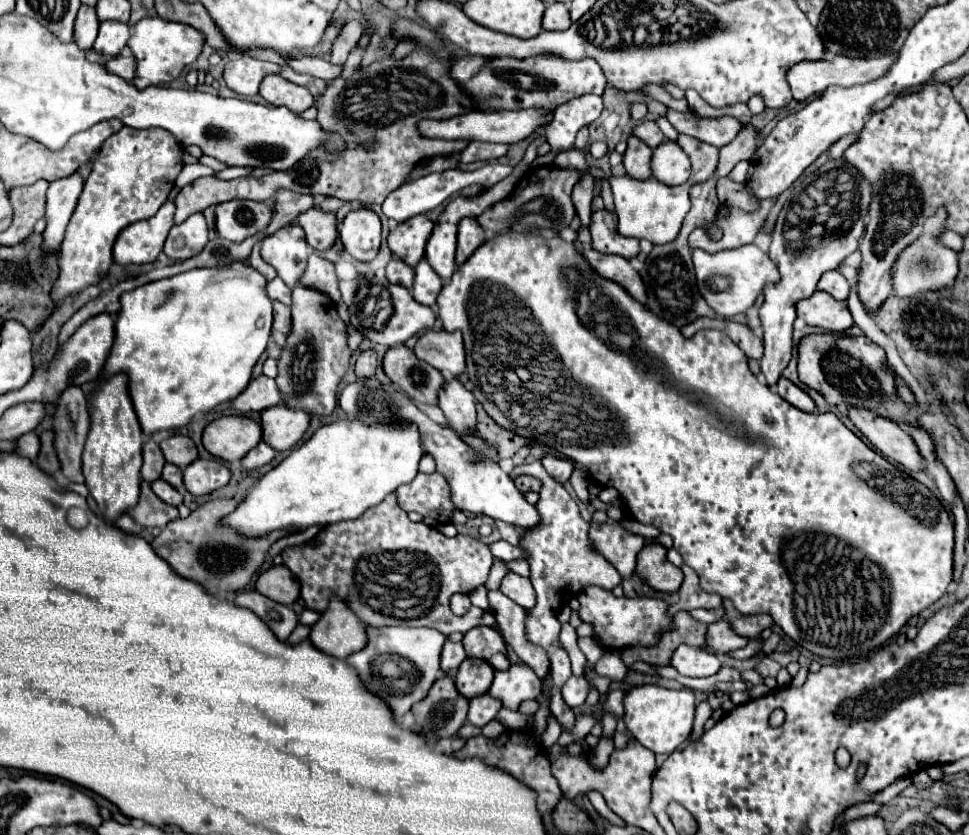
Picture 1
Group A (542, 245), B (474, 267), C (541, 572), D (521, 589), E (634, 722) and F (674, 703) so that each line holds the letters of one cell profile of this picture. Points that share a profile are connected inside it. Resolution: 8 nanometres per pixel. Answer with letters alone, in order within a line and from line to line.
A B
C
D
E F

